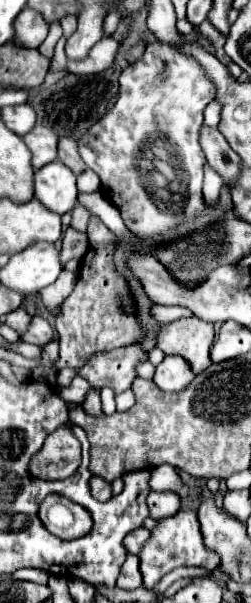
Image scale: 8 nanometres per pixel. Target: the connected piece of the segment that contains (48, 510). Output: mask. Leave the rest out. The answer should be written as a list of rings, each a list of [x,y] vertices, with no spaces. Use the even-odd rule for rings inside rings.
[[[49,495],[41,503],[39,519],[53,535],[65,541],[85,537],[93,529],[93,519],[89,511],[61,495]]]

